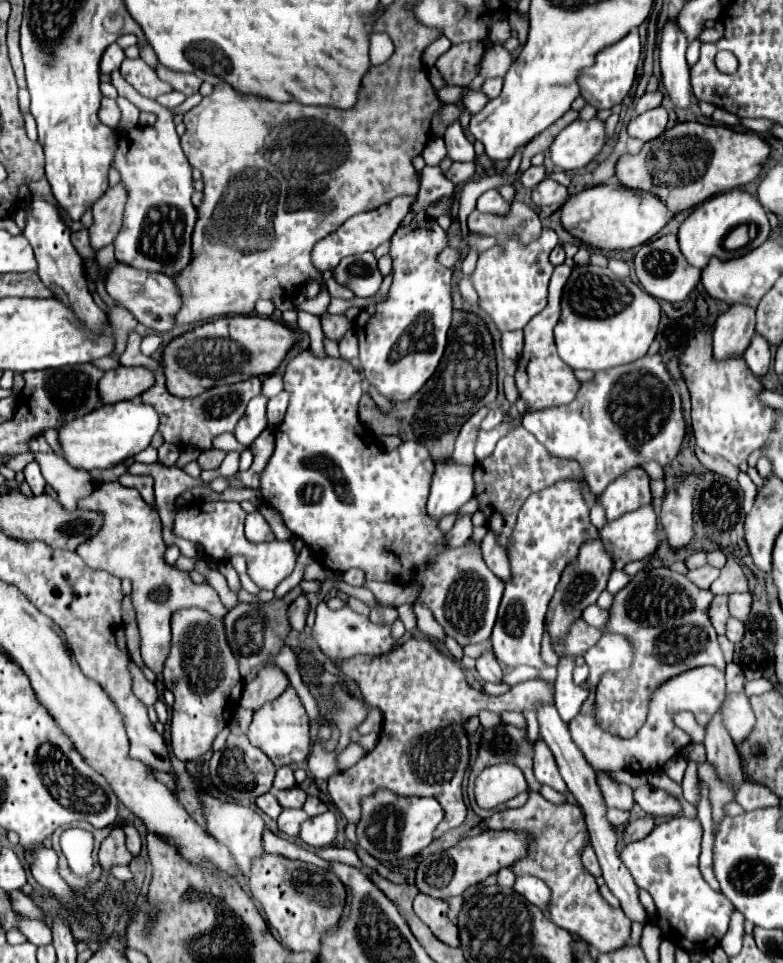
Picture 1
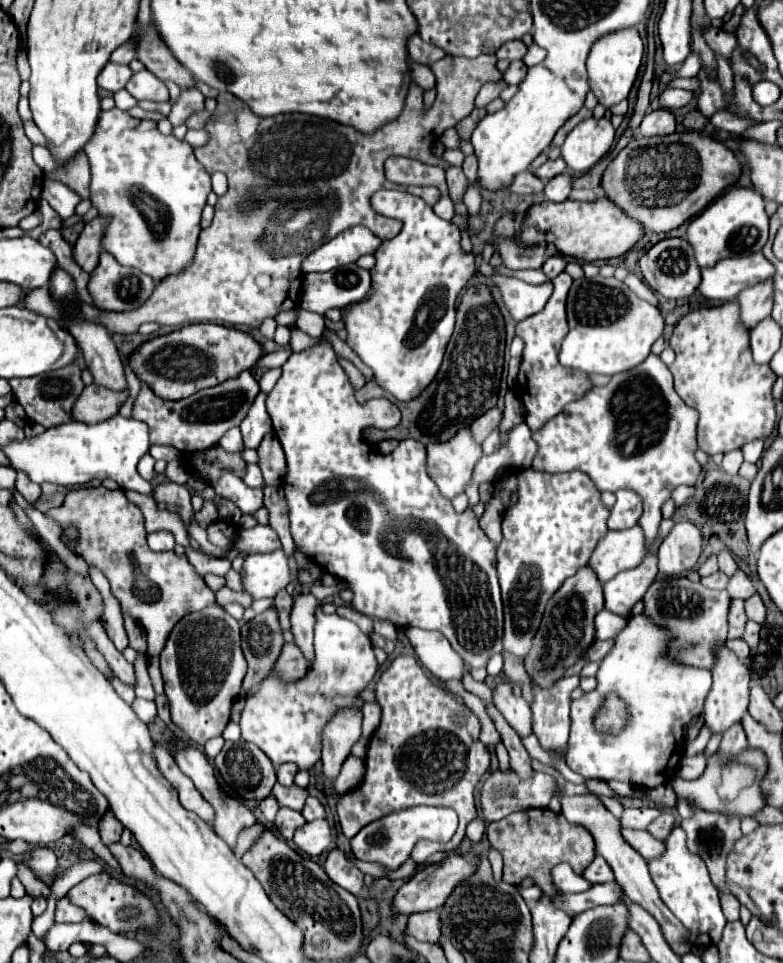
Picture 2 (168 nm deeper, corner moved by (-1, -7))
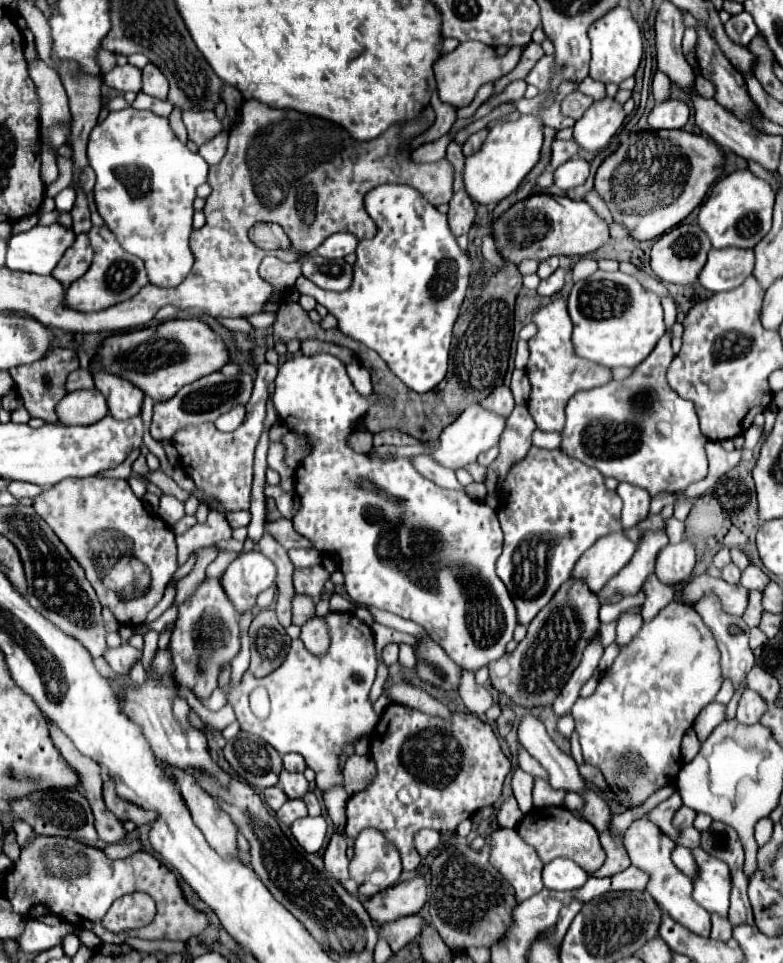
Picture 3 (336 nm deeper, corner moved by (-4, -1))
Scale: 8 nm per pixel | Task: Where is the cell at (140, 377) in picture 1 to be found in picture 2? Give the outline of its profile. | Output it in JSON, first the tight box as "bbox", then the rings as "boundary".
{"bbox":[71,383,129,425],"boundary":[[[93,383],[83,389],[81,397],[73,405],[71,417],[81,423],[91,423],[91,425],[101,423],[101,421],[113,417],[119,411],[119,407],[127,401],[127,397],[129,397],[129,391],[117,393],[117,391],[109,391],[105,387],[95,387],[95,383]]]}

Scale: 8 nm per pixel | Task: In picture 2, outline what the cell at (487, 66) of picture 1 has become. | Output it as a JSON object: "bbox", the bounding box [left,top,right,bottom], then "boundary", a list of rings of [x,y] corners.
{"bbox":[503,61,527,85],"boundary":[[[513,61],[511,67],[503,73],[503,79],[509,85],[519,85],[525,79],[525,75],[527,75],[527,65],[523,61]]]}

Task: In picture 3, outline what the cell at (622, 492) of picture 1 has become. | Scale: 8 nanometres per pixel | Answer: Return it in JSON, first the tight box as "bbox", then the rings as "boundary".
{"bbox":[618,483,650,531],"boundary":[[[620,483],[618,485],[618,495],[624,501],[622,507],[622,527],[624,531],[636,527],[640,521],[644,521],[648,517],[648,507],[650,507],[650,495],[640,489],[640,487],[632,487],[628,483]]]}

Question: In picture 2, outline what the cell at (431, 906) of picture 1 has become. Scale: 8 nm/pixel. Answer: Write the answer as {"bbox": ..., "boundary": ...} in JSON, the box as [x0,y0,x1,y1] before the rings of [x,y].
{"bbox":[405,911,441,943],"boundary":[[[425,911],[425,913],[415,913],[409,917],[409,923],[405,927],[405,935],[415,937],[417,941],[429,941],[435,943],[441,937],[439,931],[439,915],[437,911]]]}

